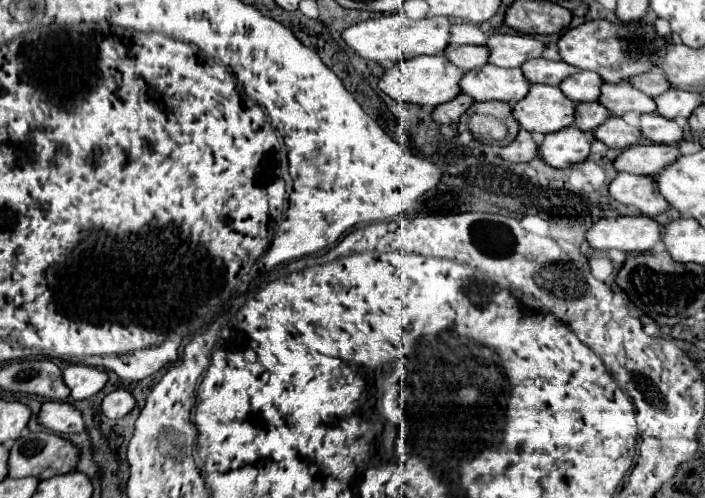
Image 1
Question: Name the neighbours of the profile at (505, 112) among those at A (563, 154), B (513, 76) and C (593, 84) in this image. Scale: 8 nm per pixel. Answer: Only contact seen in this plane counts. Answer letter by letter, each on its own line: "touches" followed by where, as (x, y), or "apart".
A: apart
B: touches (495, 100)
C: apart

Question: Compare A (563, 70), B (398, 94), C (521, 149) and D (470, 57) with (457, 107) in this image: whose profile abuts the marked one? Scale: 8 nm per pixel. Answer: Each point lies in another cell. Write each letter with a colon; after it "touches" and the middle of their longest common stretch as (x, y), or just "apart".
A: apart
B: touches (448, 101)
C: apart
D: apart

